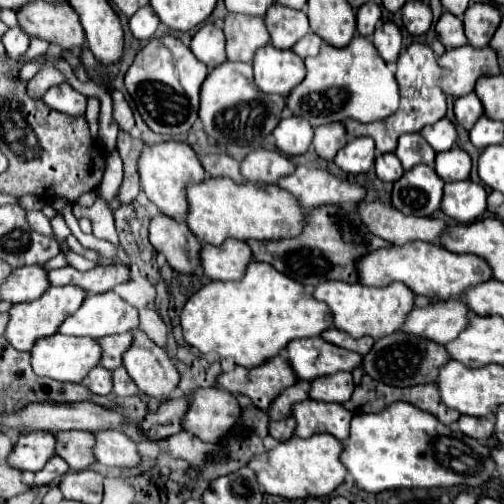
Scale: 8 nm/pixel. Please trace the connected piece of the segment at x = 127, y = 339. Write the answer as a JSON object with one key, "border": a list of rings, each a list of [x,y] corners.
{"border":[[[131,332],[125,334],[115,334],[115,336],[105,336],[99,340],[101,348],[103,348],[103,358],[101,358],[101,366],[105,366],[107,370],[115,370],[119,366],[123,366],[123,350],[127,350],[127,346],[131,346]]]}

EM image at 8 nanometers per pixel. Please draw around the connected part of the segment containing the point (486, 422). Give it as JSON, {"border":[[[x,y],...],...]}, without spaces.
{"border":[[[461,416],[457,422],[459,430],[471,438],[479,438],[479,440],[489,440],[491,434],[495,432],[495,418],[467,418]]]}

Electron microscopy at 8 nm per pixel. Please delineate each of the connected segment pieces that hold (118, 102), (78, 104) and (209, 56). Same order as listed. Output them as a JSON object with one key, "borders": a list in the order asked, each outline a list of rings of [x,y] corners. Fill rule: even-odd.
{"borders":[[[[113,90],[111,98],[113,98],[113,118],[117,120],[121,130],[129,132],[135,126],[135,118],[133,118],[133,112],[131,112],[125,96],[119,90]]],[[[61,82],[59,86],[53,86],[45,92],[45,104],[53,110],[65,112],[73,118],[85,114],[85,104],[87,98],[83,94],[79,94],[77,90],[73,90],[67,82]]],[[[203,24],[191,40],[191,52],[199,58],[209,70],[223,64],[226,58],[226,39],[223,30],[215,24]]]]}

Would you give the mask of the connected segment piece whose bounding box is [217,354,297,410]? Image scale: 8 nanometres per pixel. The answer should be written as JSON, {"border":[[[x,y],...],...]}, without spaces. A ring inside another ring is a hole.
{"border":[[[281,354],[257,368],[237,366],[233,372],[223,372],[217,380],[217,384],[231,394],[249,396],[261,410],[269,410],[271,402],[295,382],[297,378],[291,374],[291,366],[287,366],[287,358]]]}

